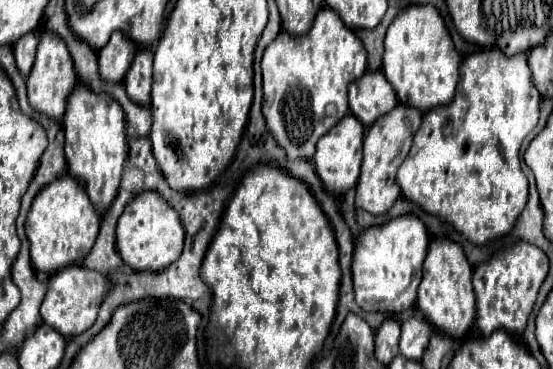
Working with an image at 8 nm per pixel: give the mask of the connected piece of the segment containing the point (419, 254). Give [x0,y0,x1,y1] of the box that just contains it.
[352,214,428,312]

